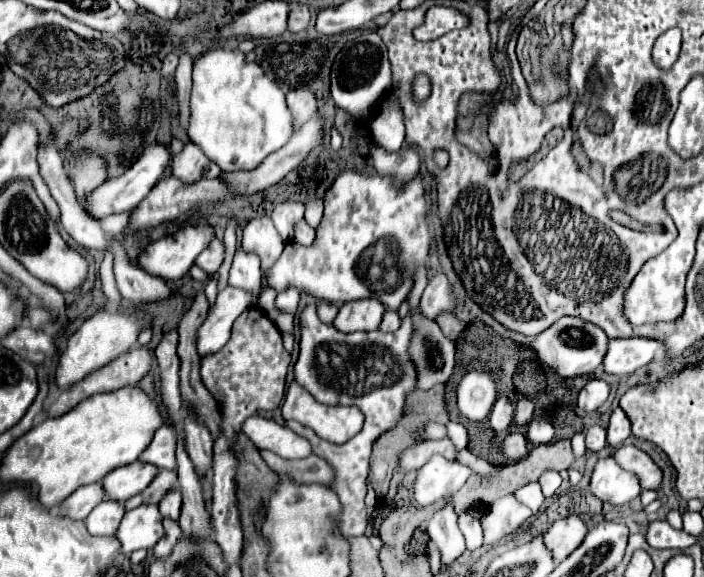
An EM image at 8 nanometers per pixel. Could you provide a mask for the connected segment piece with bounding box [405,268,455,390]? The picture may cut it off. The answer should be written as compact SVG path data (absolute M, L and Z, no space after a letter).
M419 268L415 278L413 278L411 292L405 298L405 302L409 304L409 314L411 314L411 320L413 320L413 328L415 328L413 336L411 336L411 342L409 342L409 358L413 360L415 370L417 370L415 388L419 388L419 390L429 390L435 384L445 384L445 380L453 374L453 366L455 366L455 344L443 336L443 332L441 332L441 328L437 326L435 320L423 316L421 310L419 310L419 300L421 300L421 294L423 294L427 282L429 282L427 270Z

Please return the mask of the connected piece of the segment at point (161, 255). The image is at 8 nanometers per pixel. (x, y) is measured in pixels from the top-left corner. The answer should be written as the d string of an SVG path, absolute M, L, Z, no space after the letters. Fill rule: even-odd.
M207 224L185 226L175 234L151 242L139 256L137 264L151 276L179 280L193 266L197 254L213 240L213 228Z

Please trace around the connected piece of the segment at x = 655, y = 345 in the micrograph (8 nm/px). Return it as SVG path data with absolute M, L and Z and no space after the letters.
M645 338L609 340L607 354L603 358L603 370L617 378L629 376L641 366L649 364L659 348L661 348L659 342L645 340Z

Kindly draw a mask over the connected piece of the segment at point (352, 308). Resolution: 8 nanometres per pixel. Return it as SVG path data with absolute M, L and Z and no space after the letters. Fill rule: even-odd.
M375 298L345 302L339 308L339 314L335 316L333 326L341 332L377 330L381 324L383 312L385 312L385 306L381 306L381 302L377 302Z

